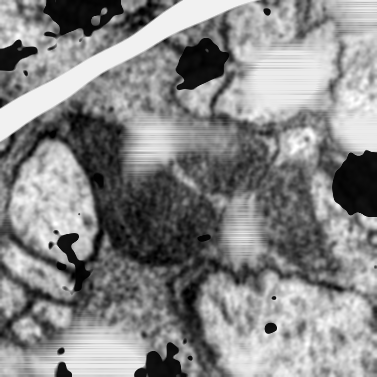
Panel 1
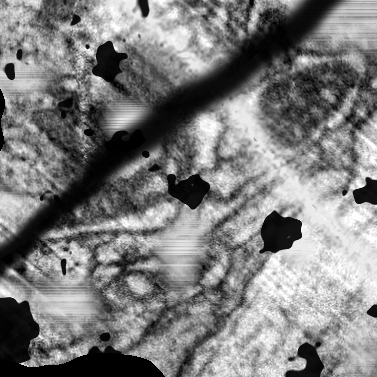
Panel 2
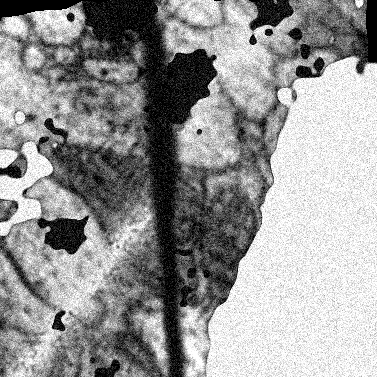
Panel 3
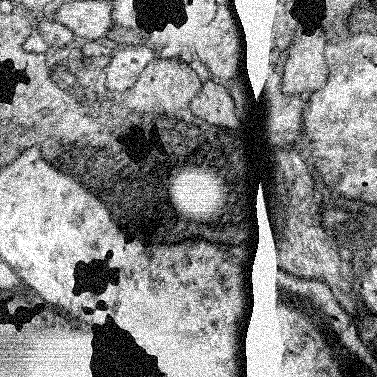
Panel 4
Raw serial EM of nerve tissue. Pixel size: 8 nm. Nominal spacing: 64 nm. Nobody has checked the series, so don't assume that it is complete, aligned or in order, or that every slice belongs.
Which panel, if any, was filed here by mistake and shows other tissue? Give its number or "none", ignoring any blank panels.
2

